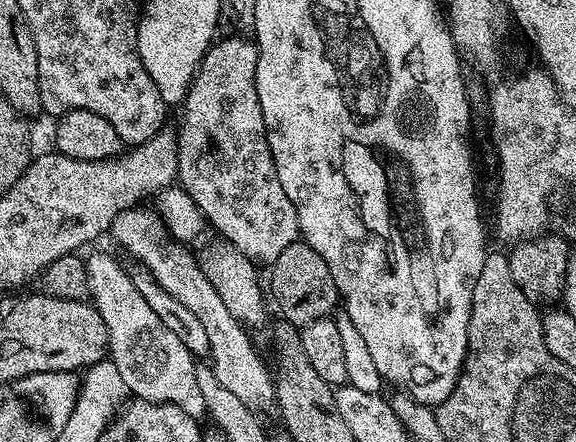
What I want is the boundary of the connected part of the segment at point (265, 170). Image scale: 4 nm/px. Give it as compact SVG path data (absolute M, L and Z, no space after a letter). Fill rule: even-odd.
M225 38L214 41L209 47L197 74L193 77L193 83L189 86L189 91L185 93L183 109L185 115L181 118L181 130L177 134L177 147L179 148L179 168L177 169L177 182L182 190L185 190L191 200L195 200L201 217L206 223L210 222L218 230L220 237L224 241L230 242L243 256L247 256L254 264L271 264L279 260L279 256L292 242L298 241L301 229L297 219L297 209L291 200L287 200L287 192L283 192L283 184L279 184L279 172L275 172L275 160L271 156L271 148L267 144L265 135L265 121L263 120L263 108L259 108L259 96L257 95L257 85L255 84L255 72L257 71L257 43L245 38Z

